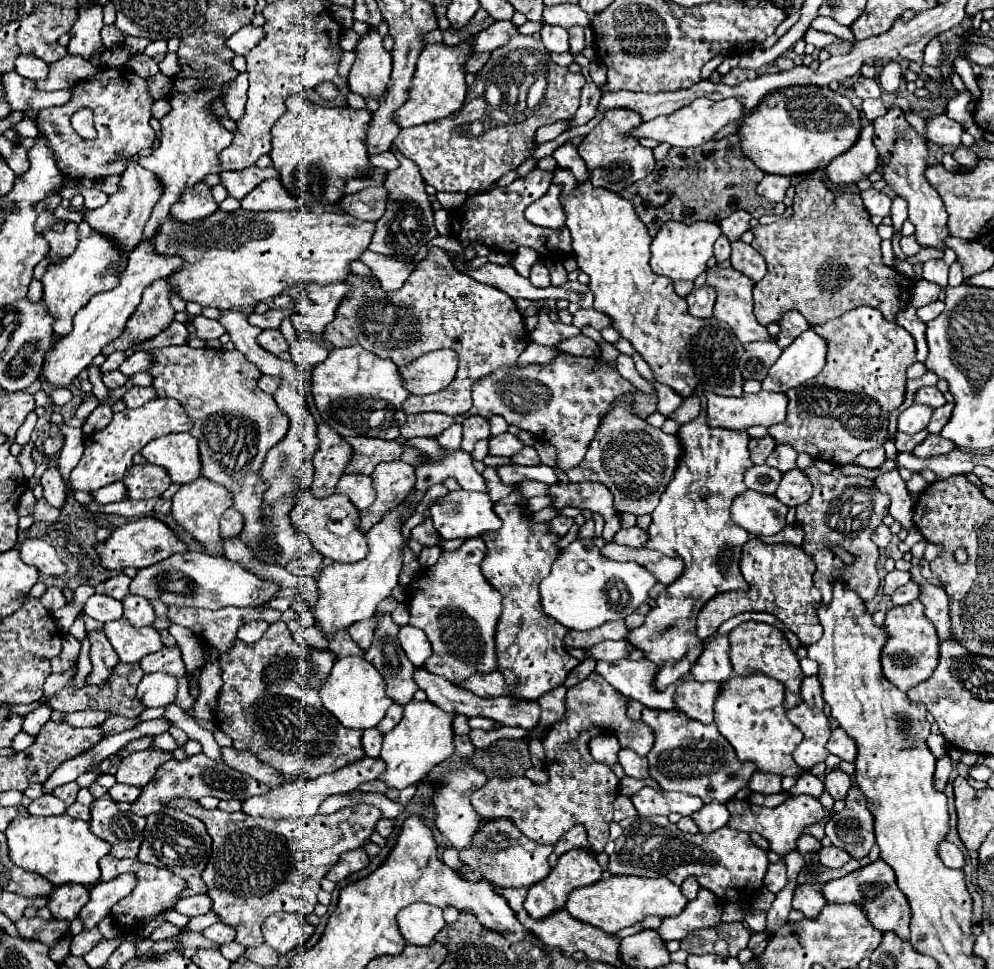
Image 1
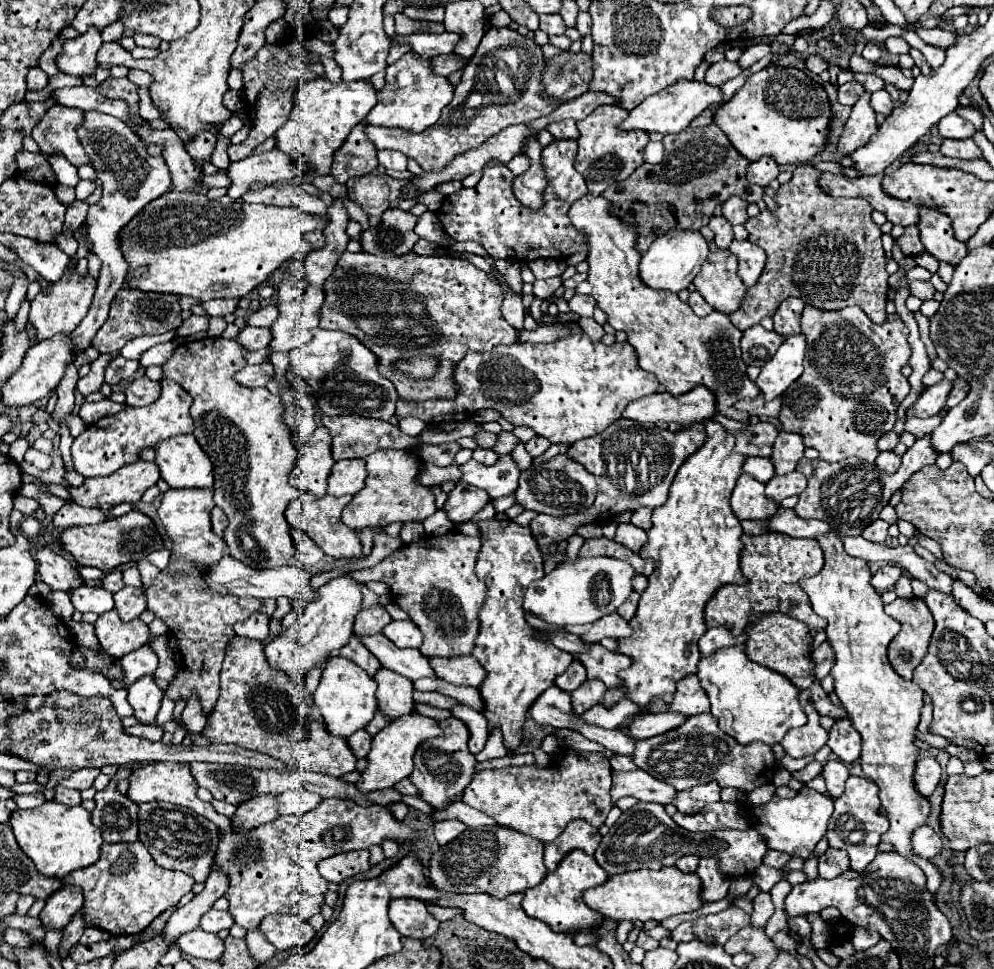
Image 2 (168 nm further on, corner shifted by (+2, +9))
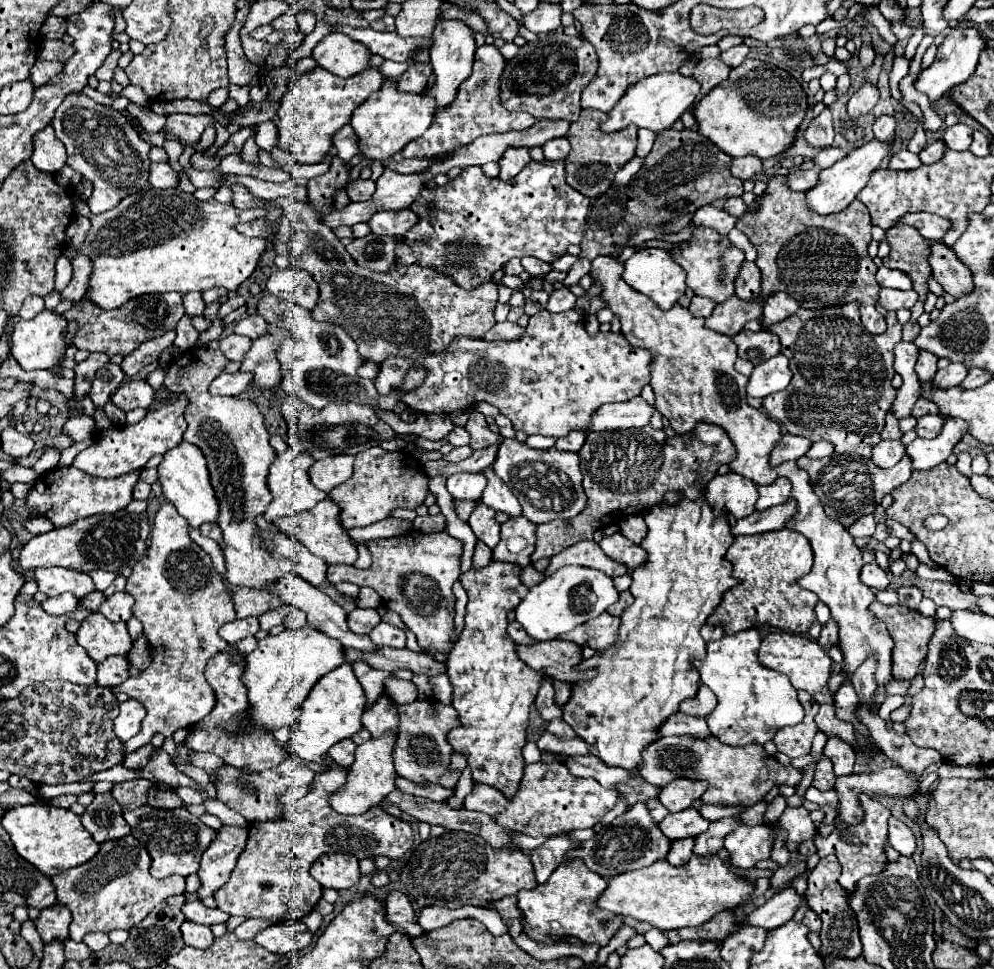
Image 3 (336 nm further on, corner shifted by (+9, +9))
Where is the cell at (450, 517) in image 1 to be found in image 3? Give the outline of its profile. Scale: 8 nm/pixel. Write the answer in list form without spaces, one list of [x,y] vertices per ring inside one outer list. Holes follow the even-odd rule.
[[[457,473],[447,479],[447,491],[455,501],[479,501],[487,481],[481,473]]]

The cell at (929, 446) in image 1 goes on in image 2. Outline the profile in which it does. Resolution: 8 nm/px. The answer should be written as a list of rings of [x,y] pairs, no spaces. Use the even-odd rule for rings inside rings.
[[[930,437],[916,439],[916,443],[904,453],[902,465],[894,475],[880,473],[876,469],[876,463],[868,463],[860,459],[844,459],[838,463],[828,463],[822,459],[810,461],[802,457],[796,469],[806,475],[808,487],[800,495],[796,513],[804,519],[828,521],[828,525],[832,525],[842,535],[860,535],[872,521],[878,519],[882,507],[888,505],[890,495],[898,491],[908,481],[908,477],[912,477],[912,473],[920,471],[926,465],[932,465],[936,457],[938,453],[932,449]]]

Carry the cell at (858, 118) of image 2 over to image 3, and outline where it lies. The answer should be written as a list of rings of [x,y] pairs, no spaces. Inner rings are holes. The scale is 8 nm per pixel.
[[[863,85],[847,103],[847,121],[857,123],[859,117],[867,115],[879,99],[879,91],[873,85]]]

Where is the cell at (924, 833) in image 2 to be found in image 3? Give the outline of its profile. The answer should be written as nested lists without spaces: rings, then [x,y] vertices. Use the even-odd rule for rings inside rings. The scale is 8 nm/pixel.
[[[895,817],[889,819],[889,831],[891,831],[893,849],[897,849],[903,857],[911,857],[915,853],[915,845],[917,845],[917,837],[913,835],[913,831]]]

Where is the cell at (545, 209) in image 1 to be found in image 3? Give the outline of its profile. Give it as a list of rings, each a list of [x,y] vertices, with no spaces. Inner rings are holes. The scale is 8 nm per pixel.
[[[511,147],[503,153],[499,165],[501,165],[501,173],[499,179],[501,181],[511,181],[513,177],[517,177],[517,173],[521,173],[521,169],[531,161],[529,157],[529,149],[527,147]]]

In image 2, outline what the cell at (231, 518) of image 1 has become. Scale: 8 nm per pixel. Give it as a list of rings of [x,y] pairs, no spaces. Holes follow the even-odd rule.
[[[214,507],[212,513],[210,513],[210,521],[212,521],[212,531],[214,531],[218,537],[222,537],[222,531],[224,531],[226,525],[228,525],[228,519],[226,519],[226,515],[222,513],[222,509]]]

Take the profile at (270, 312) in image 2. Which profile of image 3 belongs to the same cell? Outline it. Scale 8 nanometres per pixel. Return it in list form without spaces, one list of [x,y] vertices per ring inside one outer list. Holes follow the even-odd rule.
[[[247,315],[245,319],[241,319],[237,325],[235,325],[235,333],[239,333],[239,335],[247,335],[247,337],[251,337],[251,339],[257,339],[257,337],[261,337],[261,333],[265,333],[265,329],[267,329],[267,323],[265,323],[265,319],[261,317],[261,315]]]

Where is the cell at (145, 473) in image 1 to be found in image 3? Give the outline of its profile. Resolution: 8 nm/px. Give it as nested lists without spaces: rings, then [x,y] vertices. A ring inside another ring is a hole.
[[[55,467],[43,475],[37,477],[29,497],[27,497],[27,509],[39,509],[39,515],[53,521],[55,527],[67,527],[75,523],[77,519],[85,519],[97,513],[115,513],[119,509],[125,509],[129,501],[133,499],[133,487],[139,481],[139,471],[125,473],[125,477],[115,479],[99,479],[85,475],[83,471],[75,467]]]

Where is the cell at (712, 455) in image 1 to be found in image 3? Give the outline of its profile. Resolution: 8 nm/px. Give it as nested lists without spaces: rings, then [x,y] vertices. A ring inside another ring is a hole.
[[[701,487],[701,497],[691,501],[679,493],[675,505],[661,503],[643,513],[647,523],[647,535],[641,541],[641,547],[647,551],[647,561],[633,571],[631,593],[635,601],[623,611],[619,627],[619,643],[611,645],[605,651],[597,651],[595,657],[585,659],[577,669],[597,667],[599,675],[589,681],[579,681],[573,685],[571,699],[563,707],[563,719],[575,729],[575,733],[587,741],[593,755],[603,759],[611,767],[625,767],[633,773],[633,779],[625,785],[619,785],[619,793],[625,797],[627,807],[637,801],[647,801],[657,797],[657,789],[641,779],[637,767],[641,763],[641,751],[649,741],[655,741],[655,729],[665,721],[665,717],[679,711],[679,703],[687,697],[693,697],[699,687],[699,673],[691,667],[691,661],[705,657],[705,641],[699,635],[699,629],[705,625],[707,617],[721,603],[721,597],[727,589],[737,585],[737,579],[731,579],[733,565],[725,559],[727,549],[733,545],[733,535],[727,525],[727,511],[715,511],[705,499],[705,487]]]

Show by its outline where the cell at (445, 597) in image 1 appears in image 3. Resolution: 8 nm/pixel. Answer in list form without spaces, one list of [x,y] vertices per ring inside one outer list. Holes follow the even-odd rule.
[[[409,531],[391,539],[367,541],[367,547],[373,555],[369,569],[357,569],[353,565],[329,565],[327,579],[331,583],[349,581],[359,587],[375,589],[385,607],[397,611],[403,623],[417,635],[417,643],[425,653],[449,653],[457,641],[455,633],[455,595],[453,583],[459,581],[461,567],[459,559],[463,553],[463,541],[439,533],[421,533]]]

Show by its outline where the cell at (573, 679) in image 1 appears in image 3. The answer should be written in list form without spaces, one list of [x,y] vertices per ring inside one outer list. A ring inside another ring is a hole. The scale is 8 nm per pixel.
[[[553,679],[553,687],[555,687],[555,699],[557,699],[557,705],[565,705],[565,703],[569,701],[569,695],[571,695],[571,683],[555,681],[555,679]]]

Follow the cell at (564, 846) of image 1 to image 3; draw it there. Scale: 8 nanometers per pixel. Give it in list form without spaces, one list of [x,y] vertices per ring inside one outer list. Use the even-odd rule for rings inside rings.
[[[561,833],[561,835],[549,837],[543,845],[533,849],[529,853],[529,857],[531,857],[533,867],[535,867],[537,883],[545,883],[549,879],[549,875],[561,865],[565,853],[579,849],[581,845],[583,845],[583,841],[575,841],[569,837],[569,833]]]

